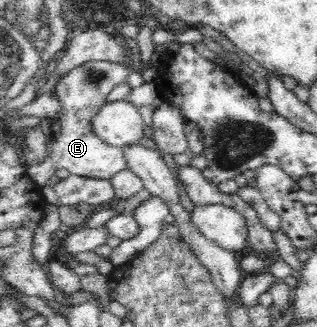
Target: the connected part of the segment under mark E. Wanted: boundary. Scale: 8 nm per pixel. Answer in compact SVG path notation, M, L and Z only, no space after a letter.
M89 60L59 78L53 91L62 105L57 116L61 130L49 144L44 161L27 168L28 177L37 186L44 187L60 168L68 170L71 175L100 180L111 180L117 172L126 169L126 157L122 149L110 146L100 139L92 131L92 120L98 114L98 110L107 103L106 96L112 88L122 84L134 71L136 69L128 63Z

